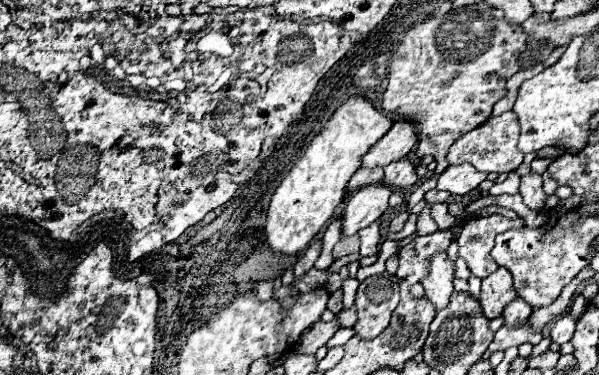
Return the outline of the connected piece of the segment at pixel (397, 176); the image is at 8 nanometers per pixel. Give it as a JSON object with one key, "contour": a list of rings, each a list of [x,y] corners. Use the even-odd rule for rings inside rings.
{"contour":[[[400,158],[384,168],[384,184],[394,190],[412,188],[418,182],[418,174],[414,164],[408,158]]]}

